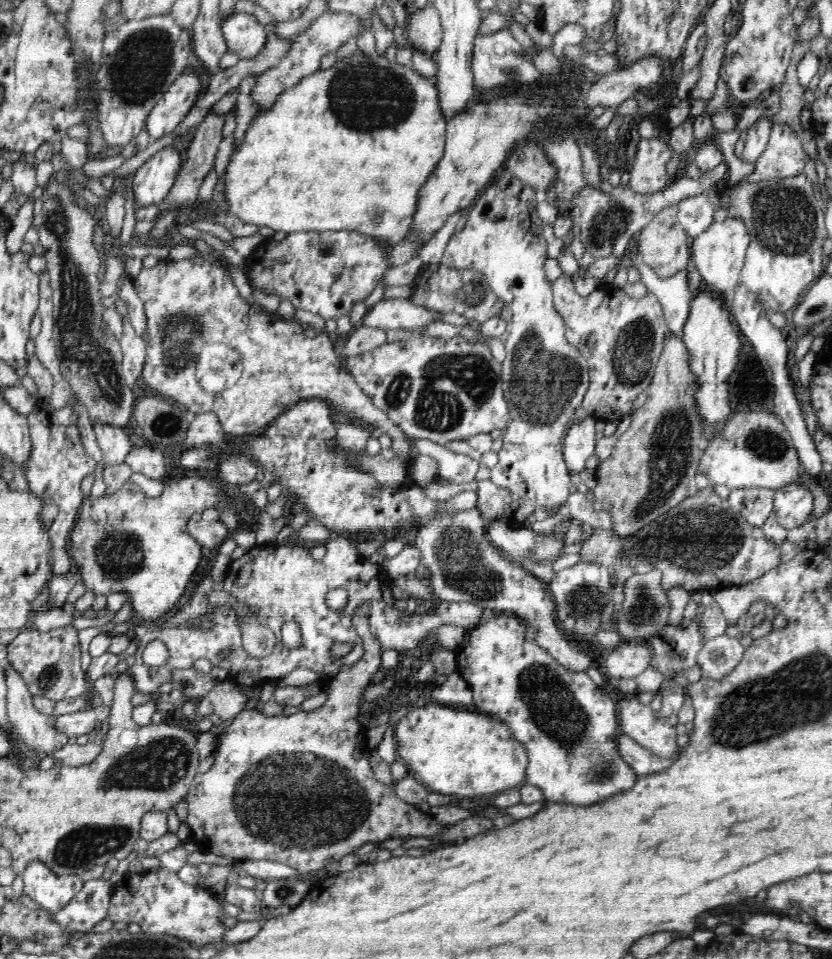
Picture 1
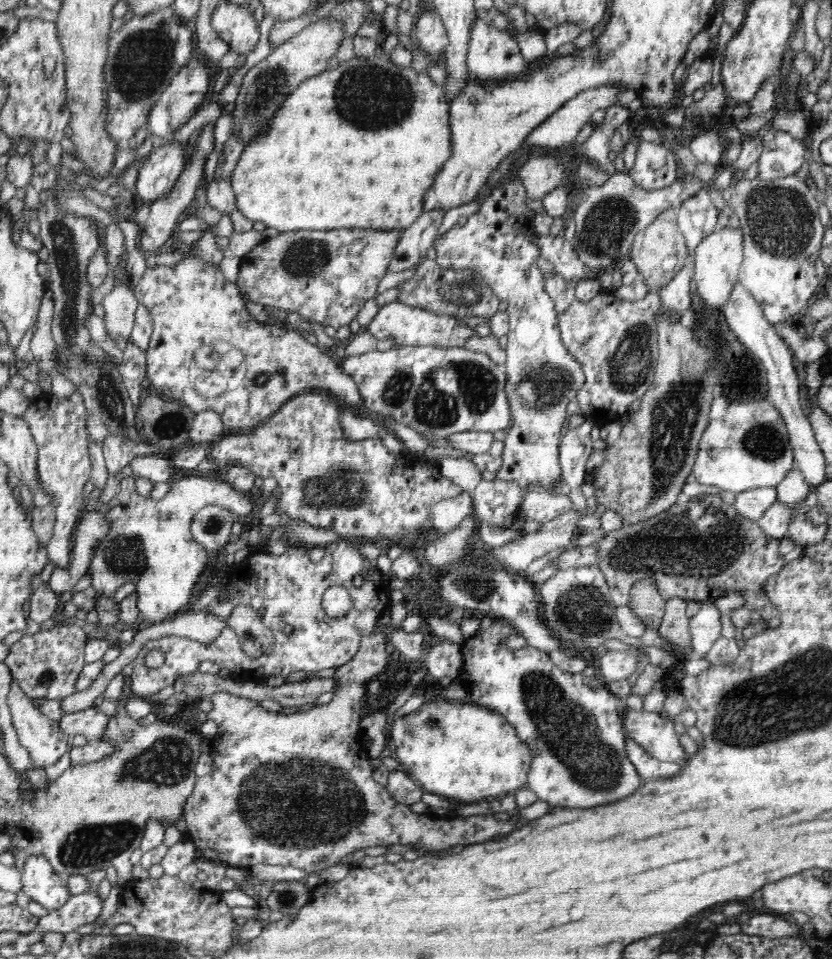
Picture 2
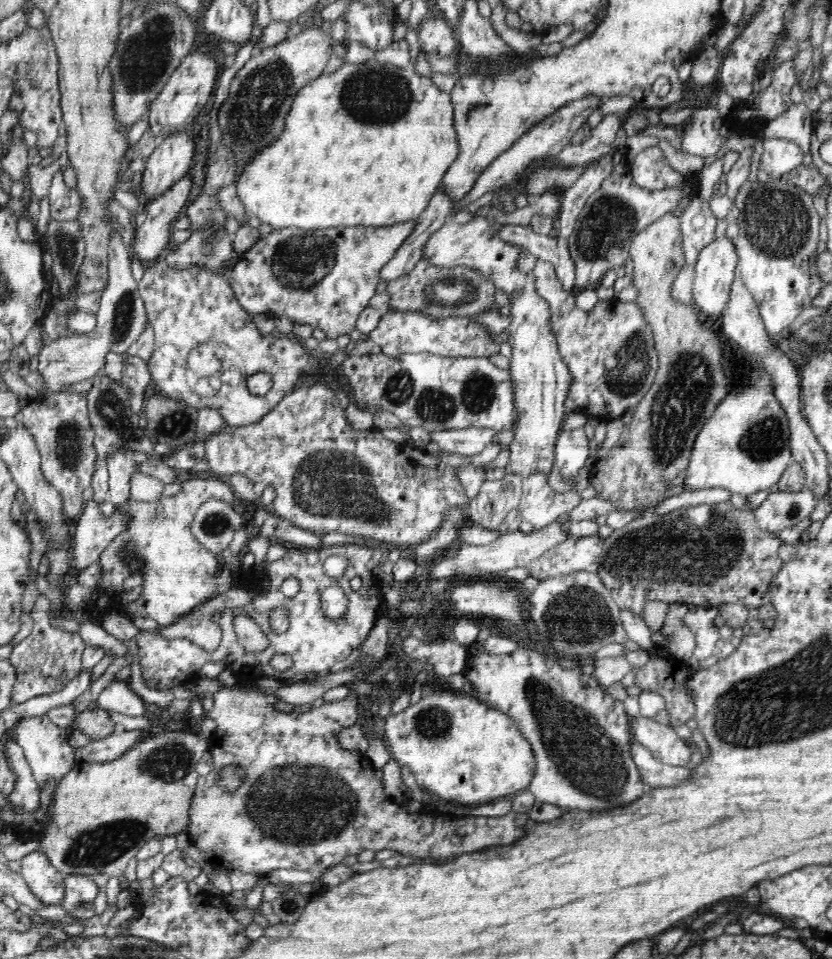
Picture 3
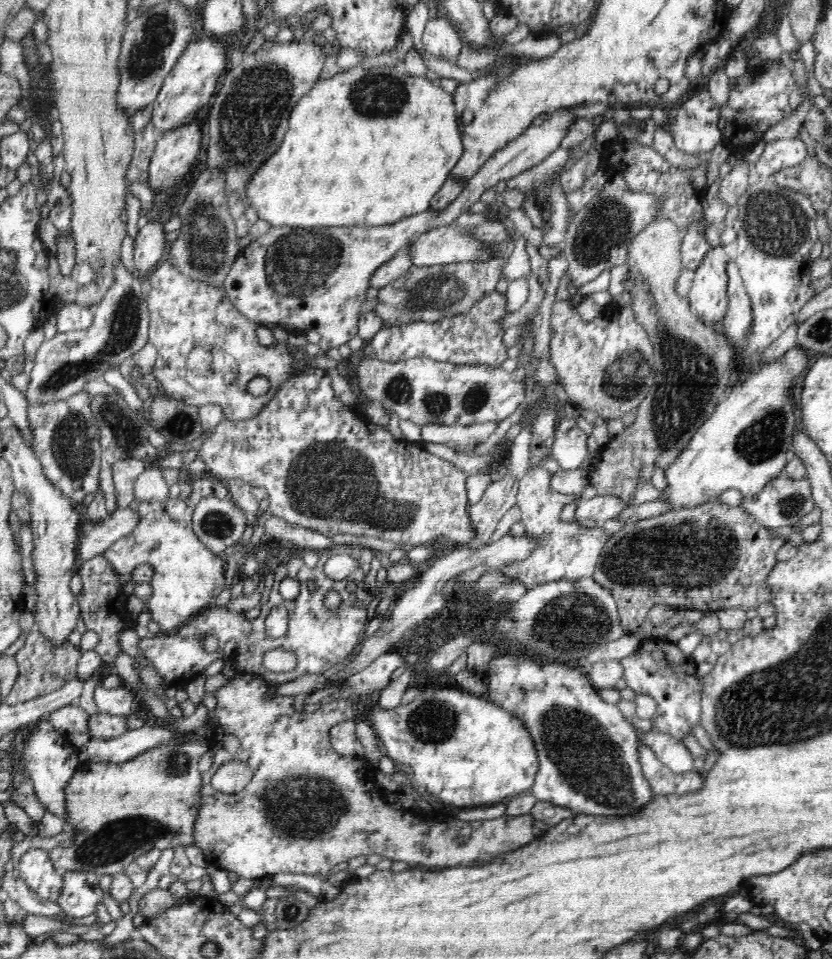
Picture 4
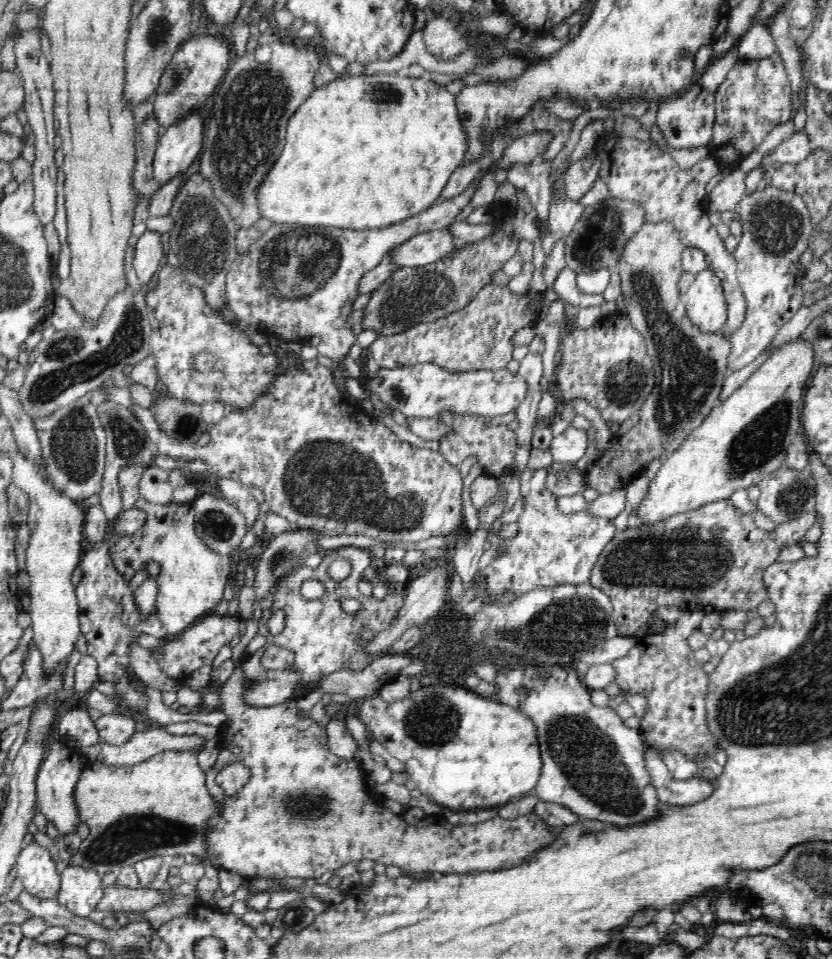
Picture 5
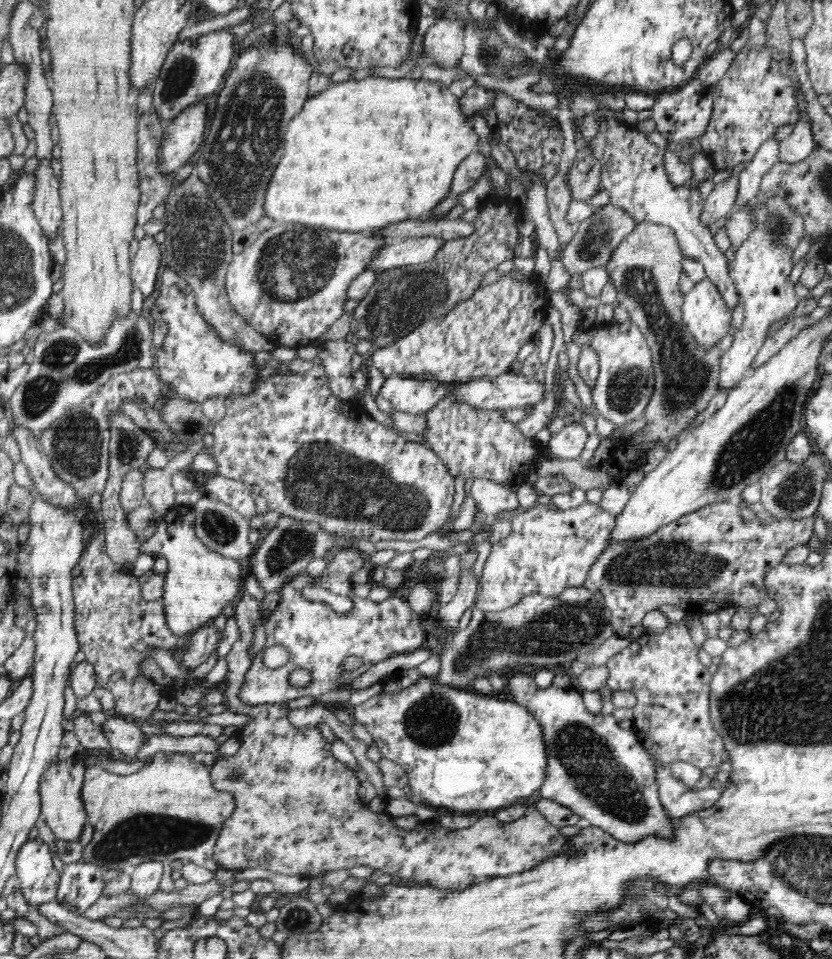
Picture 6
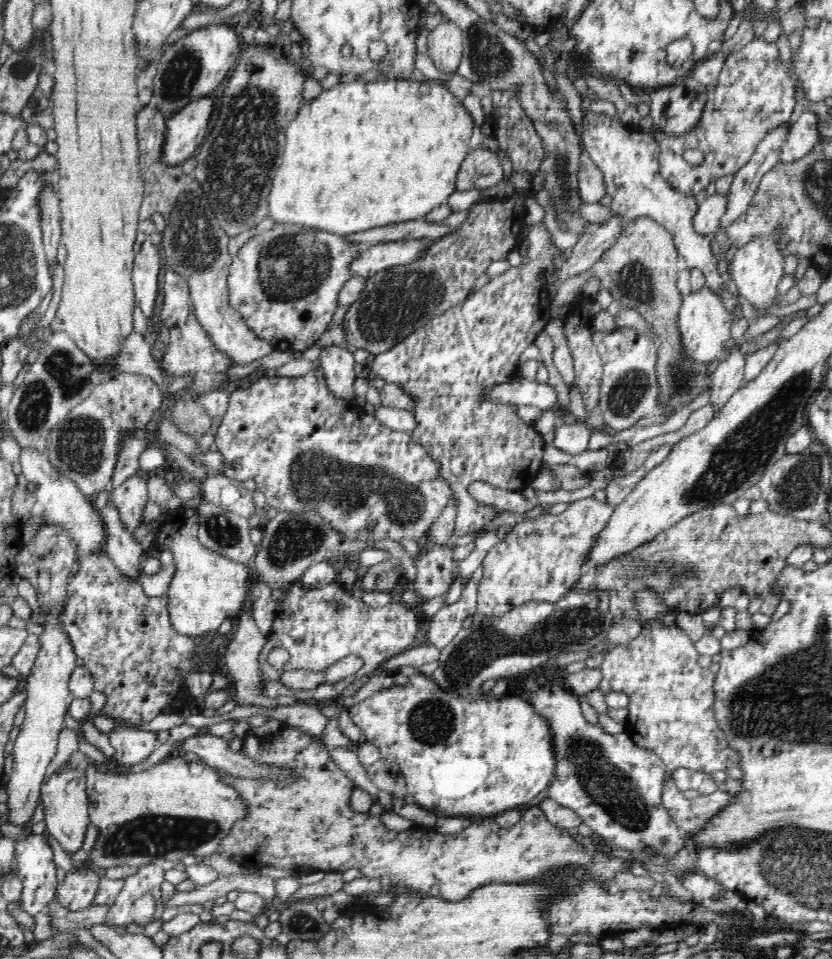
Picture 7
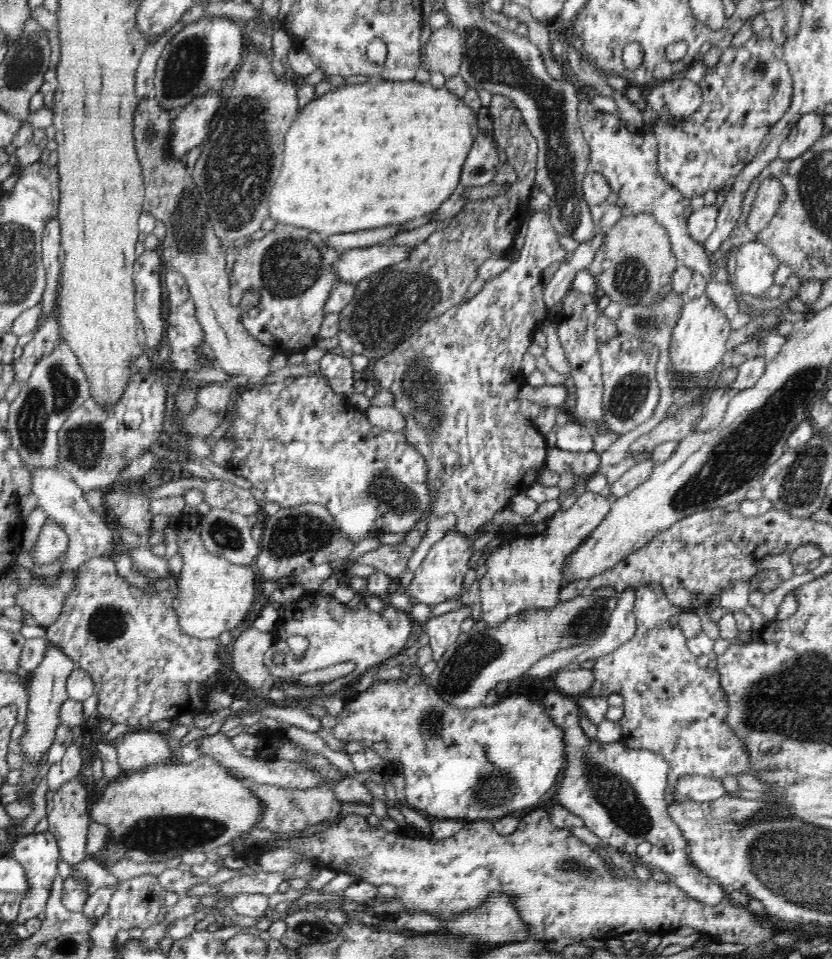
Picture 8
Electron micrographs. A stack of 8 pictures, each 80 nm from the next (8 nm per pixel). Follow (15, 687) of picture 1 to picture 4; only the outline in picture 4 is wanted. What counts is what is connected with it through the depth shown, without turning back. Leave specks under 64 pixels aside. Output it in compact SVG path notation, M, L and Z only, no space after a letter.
M48 716L38 720L36 730L31 732L26 742L26 750L23 757L27 761L27 769L29 776L33 782L35 795L40 804L49 810L54 816L64 819L66 816L66 793L64 788L70 782L70 778L74 776L74 772L80 768L78 749L72 746L68 740L68 734L56 731L54 726L49 722Z

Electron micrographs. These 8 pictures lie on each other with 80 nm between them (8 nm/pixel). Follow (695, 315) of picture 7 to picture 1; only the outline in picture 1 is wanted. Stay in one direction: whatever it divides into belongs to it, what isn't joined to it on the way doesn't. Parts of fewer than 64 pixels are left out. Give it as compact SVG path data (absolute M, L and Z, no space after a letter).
M728 216L721 224L713 224L696 239L691 240L691 260L696 263L696 269L702 277L701 288L722 296L729 302L734 296L734 290L740 283L741 271L745 264L745 254L750 244L750 235L744 227L740 216Z

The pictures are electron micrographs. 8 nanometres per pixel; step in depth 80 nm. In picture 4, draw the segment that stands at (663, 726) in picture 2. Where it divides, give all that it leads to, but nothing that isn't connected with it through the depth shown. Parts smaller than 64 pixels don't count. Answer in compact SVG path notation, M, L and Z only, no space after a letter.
M649 730L639 732L639 740L641 745L648 746L674 774L694 770L692 755L688 748L670 734Z

